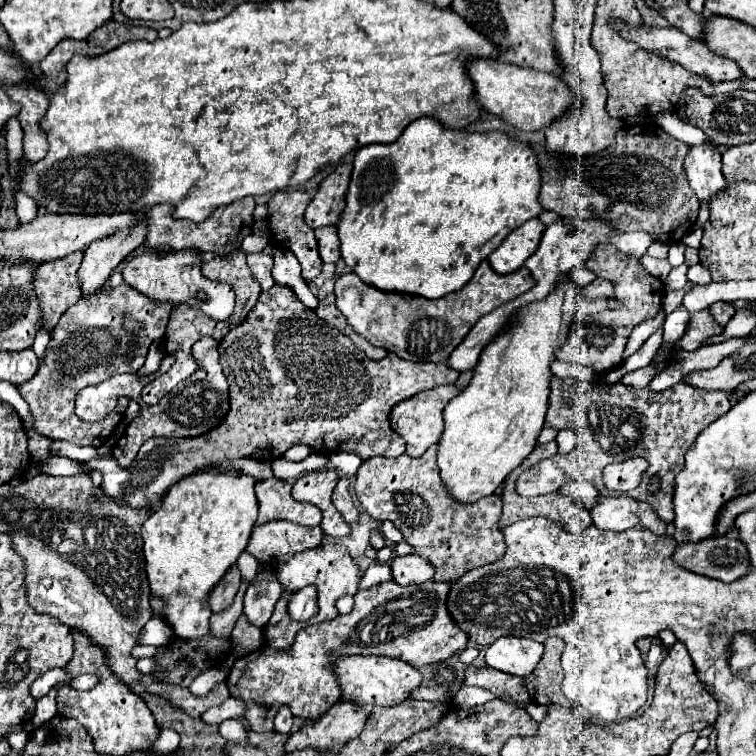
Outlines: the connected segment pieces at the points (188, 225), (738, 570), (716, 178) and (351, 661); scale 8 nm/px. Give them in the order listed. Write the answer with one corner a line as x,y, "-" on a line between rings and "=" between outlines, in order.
242,198
238,202
232,202
230,206
218,206
210,218
206,218
200,224
192,224
190,220
174,220
172,218
172,206
154,206
152,210
146,212
148,216
148,236
146,236
146,246
148,248
162,248
164,244
170,246
172,250
182,250
182,248
196,248
204,252
214,252
218,256
230,254
240,248
244,236
252,232
252,210
254,210
254,198
=
716,536
696,544
680,544
674,560
686,570
720,582
734,582
746,576
750,570
750,556
746,544
738,538
728,536
=
708,144
690,146
690,152
684,160
684,172
700,200
710,200
712,194
720,192
722,186
726,186
720,152
=
346,656
338,658
334,664
342,698
352,700
360,706
396,706
398,702
404,702
410,698
410,694
420,688
422,674
410,666
404,660
396,658
384,658
384,656

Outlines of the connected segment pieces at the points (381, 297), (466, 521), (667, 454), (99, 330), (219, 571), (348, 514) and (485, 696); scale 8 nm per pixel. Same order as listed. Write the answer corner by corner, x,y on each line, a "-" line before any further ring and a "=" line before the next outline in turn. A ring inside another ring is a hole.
484,260
480,262
472,280
462,290
442,296
438,300
374,290
374,286
366,286
366,282
362,282
354,272
342,274
336,280
334,294
338,310
346,316
348,324
354,328
356,334
366,338
370,344
394,352
402,360
442,362
448,360
452,350
466,338
466,334
484,314
528,292
532,286
534,278
530,270
520,268
512,274
498,276
490,268
488,260
=
436,444
420,458
400,454
398,458
374,456
364,460
356,472
356,494
364,510
376,520
390,520
414,546
416,554
436,566
434,580
456,582
472,568
500,560
506,552
498,526
502,516
500,496
488,496
474,504
458,504
446,492
436,468
=
552,376
550,384
552,386
548,398
546,426
572,428
578,436
578,442
570,454
556,454
524,470
516,480
516,492
530,498
558,492
570,480
588,480
600,490
602,496
612,496
610,490
604,490
602,468
612,462
624,462
632,456
640,456
642,452
646,452
646,460
650,462
650,466
644,474
642,484
636,488
640,490
638,498
652,504
662,520
672,522
674,478
682,470
684,454
694,444
698,434
728,412
726,392
706,392
682,382
670,386
664,392
652,392
650,388
638,390
632,386
624,386
622,382
608,386
600,380
562,380
556,376
-
654,472
658,472
660,476
658,492
650,492
650,480
=
122,282
116,288
104,286
102,290
86,298
80,298
74,306
70,306
54,328
42,366
28,382
18,386
18,392
22,394
22,398
28,402
32,410
38,432
46,438
72,440
80,446
84,444
102,446
110,438
114,428
120,424
128,406
128,398
118,398
114,412
110,412
100,422
88,424
74,414
76,394
90,384
98,384
102,380
112,378
114,374
138,372
146,360
152,340
164,336
172,308
174,306
170,306
170,302
150,302
150,298
146,298
144,294
138,294
138,290
134,290
132,286
126,286
126,282
-
126,316
144,322
140,330
142,338
138,338
136,342
138,346
132,362
124,358
124,350
128,346
128,334
126,330
122,330
122,320
=
212,468
206,472
196,472
176,482
168,490
166,498
162,498
160,508
154,510
154,514
142,526
150,596
164,602
164,606
160,610
154,610
154,614
160,614
160,618
180,638
200,638
208,634
208,620
212,616
208,596
218,580
236,564
238,556
244,552
254,522
258,518
254,484
254,478
238,472
220,472
=
342,476
340,482
336,484
334,494
332,494
332,504
334,504
336,510
344,516
346,522
352,522
352,524
358,522
360,512
358,512
358,508
354,506
352,496
350,496
350,492
348,492
348,478
346,478
346,476
=
463,685
456,697
454,698
454,705
462,709
470,709
472,707
485,704
488,701
494,699
501,699
508,704
514,704
514,706
522,706
518,702
514,702
512,698
509,697
499,697
491,693
489,690
476,687
476,686
466,686

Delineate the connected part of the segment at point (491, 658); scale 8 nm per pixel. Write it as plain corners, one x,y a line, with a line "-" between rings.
498,638
486,650
486,664
494,670
514,674
514,676
528,676
536,668
544,654
544,646
530,638

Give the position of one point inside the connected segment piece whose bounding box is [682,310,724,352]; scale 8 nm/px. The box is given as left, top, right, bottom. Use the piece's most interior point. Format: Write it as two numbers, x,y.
702,327

